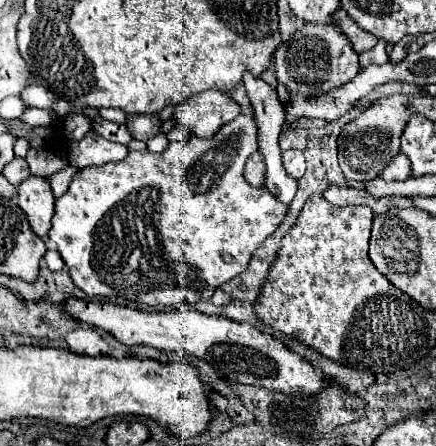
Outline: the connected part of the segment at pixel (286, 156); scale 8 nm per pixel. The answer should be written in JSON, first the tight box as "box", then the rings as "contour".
{"box":[282,150,306,180],"contour":[[[286,150],[282,154],[282,162],[284,162],[284,168],[290,176],[294,176],[296,180],[304,174],[306,170],[306,160],[304,160],[304,154],[300,150]]]}

